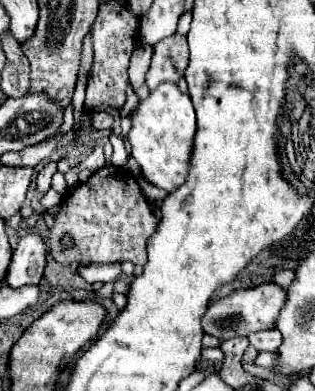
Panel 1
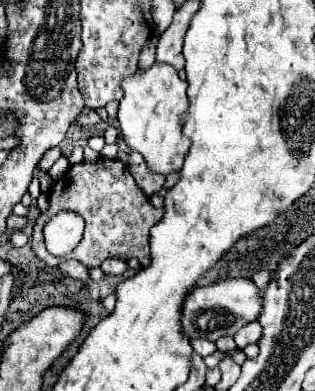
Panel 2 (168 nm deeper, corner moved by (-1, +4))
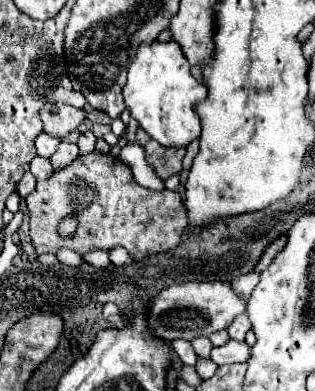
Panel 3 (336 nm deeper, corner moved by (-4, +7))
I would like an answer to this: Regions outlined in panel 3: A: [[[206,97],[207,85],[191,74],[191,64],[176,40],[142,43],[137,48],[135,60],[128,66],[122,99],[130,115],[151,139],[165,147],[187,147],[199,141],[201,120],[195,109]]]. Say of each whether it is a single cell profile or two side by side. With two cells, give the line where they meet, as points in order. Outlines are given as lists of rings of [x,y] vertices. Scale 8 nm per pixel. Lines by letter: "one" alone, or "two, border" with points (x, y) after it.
A: one

